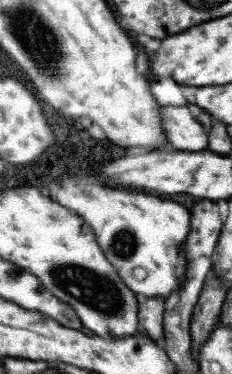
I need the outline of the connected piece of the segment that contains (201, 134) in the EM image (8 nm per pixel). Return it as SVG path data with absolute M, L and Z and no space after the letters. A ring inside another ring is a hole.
M161 107L165 135L177 150L209 149L205 127L191 115L189 107Z

